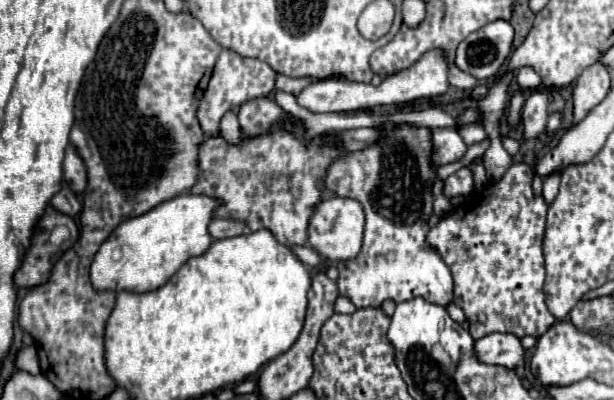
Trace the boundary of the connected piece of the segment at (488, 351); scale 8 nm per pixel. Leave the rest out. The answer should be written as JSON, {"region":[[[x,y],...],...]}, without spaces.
{"region":[[[488,334],[476,340],[478,360],[504,368],[518,368],[524,364],[524,346],[514,334]]]}

